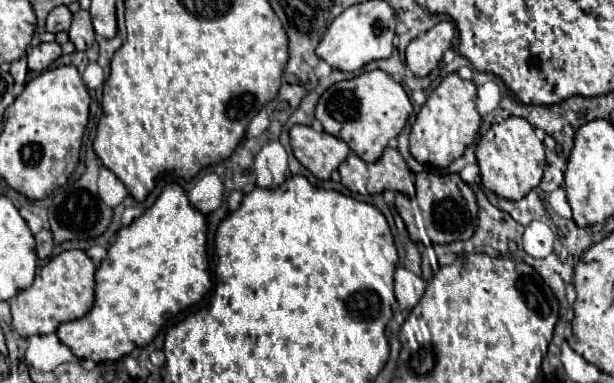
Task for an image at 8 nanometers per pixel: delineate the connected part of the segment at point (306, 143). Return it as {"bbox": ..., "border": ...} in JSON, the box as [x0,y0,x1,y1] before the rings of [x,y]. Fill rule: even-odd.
{"bbox":[289,124,349,180],"border":[[[297,124],[289,136],[295,158],[319,180],[329,180],[331,172],[337,170],[349,154],[349,146],[343,140],[327,132],[317,132],[311,126]]]}

